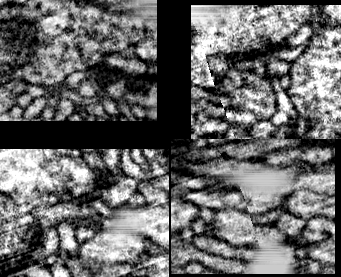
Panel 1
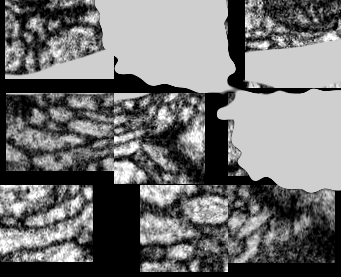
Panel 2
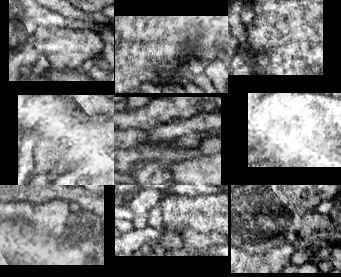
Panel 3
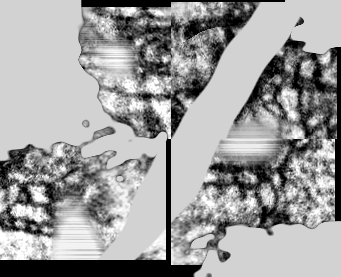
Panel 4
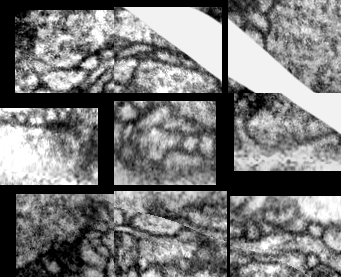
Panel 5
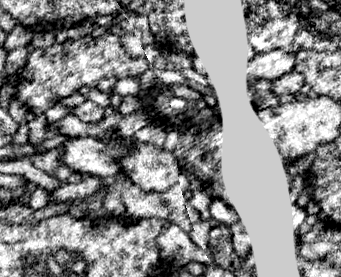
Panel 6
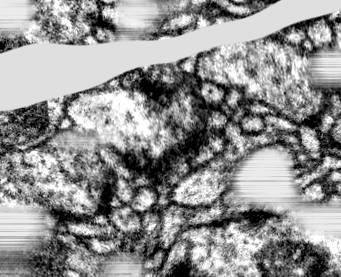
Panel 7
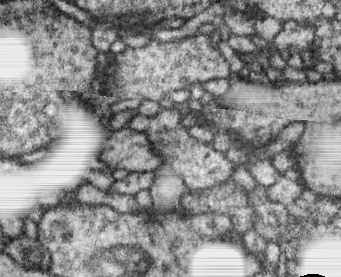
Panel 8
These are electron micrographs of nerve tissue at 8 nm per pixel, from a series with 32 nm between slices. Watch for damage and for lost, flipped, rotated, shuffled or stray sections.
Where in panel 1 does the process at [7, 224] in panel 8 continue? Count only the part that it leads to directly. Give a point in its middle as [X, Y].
[320, 230]

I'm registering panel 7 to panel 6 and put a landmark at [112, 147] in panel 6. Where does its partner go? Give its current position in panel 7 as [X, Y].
[238, 161]

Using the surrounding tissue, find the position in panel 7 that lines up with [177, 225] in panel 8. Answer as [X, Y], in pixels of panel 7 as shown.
[227, 230]

